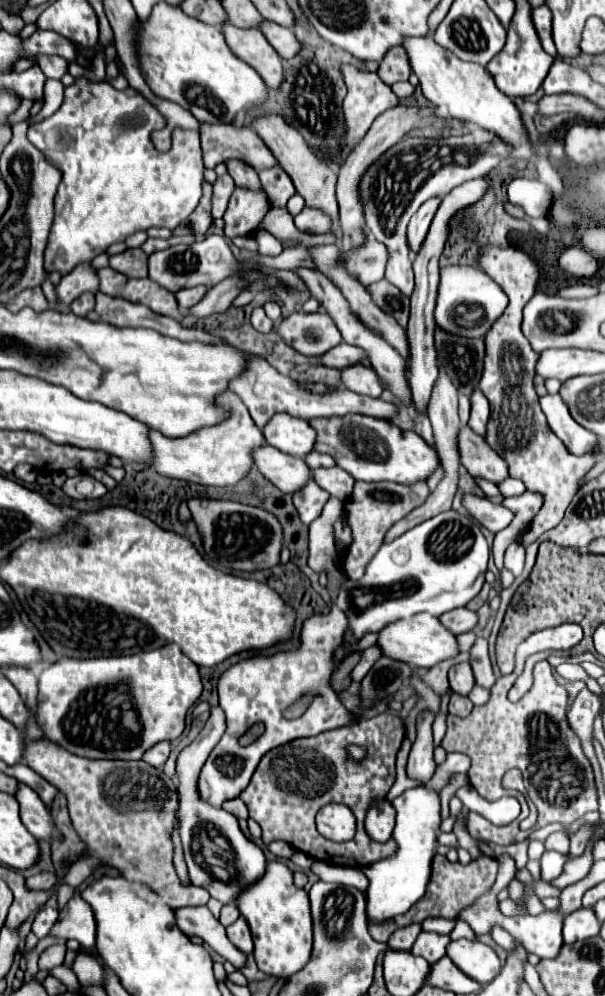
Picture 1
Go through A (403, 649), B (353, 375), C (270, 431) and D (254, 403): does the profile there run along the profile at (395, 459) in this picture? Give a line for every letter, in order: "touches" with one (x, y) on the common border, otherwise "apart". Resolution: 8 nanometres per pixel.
A: apart
B: apart
C: touches (315, 433)
D: touches (351, 412)

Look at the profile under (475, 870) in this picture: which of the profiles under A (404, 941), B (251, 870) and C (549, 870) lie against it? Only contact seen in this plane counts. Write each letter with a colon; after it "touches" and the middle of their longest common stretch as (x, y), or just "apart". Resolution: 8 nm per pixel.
A: touches (402, 927)
B: apart
C: apart

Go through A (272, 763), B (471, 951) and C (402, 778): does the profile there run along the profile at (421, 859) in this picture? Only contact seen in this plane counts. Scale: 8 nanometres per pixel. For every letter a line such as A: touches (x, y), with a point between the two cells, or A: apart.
A: touches (385, 857)
B: apart
C: touches (406, 789)

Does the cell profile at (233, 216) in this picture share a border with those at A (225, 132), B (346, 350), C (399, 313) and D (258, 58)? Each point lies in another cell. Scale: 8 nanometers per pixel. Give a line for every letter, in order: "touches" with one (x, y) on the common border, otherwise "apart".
A: apart
B: apart
C: apart
D: apart

